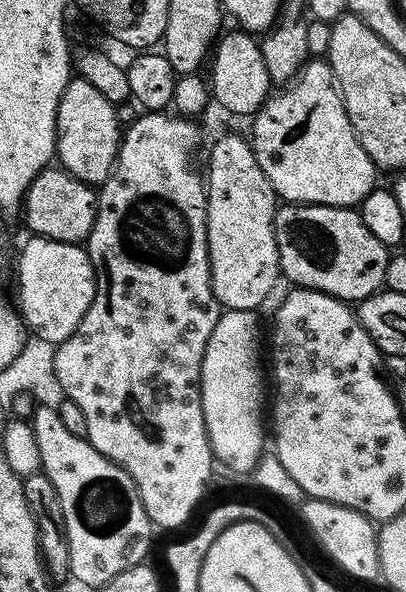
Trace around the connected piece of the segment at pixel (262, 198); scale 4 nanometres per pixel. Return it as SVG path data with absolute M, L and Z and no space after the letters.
M222 135L214 143L214 148L210 151L210 179L205 180L206 184L206 228L208 229L208 257L210 258L210 280L212 281L212 293L216 297L219 308L230 310L248 310L257 312L258 306L269 297L274 291L274 286L280 280L280 268L278 265L278 250L276 249L276 233L274 232L274 215L280 206L280 200L275 195L272 185L268 181L268 177L264 177L264 169L260 169L260 165L254 156L253 146L249 142L246 143L238 135Z

